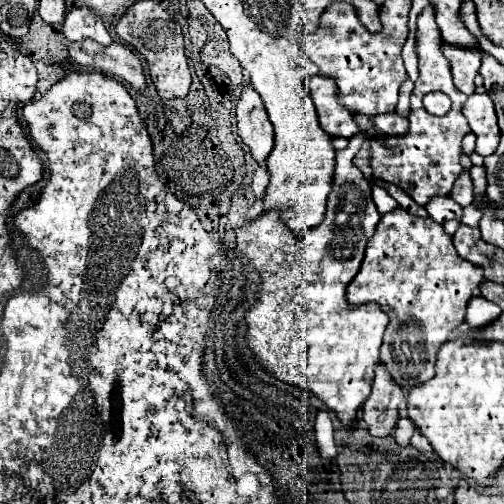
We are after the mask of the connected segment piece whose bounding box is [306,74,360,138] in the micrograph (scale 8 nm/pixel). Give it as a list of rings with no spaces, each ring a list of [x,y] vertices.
[[[310,76],[306,88],[316,104],[318,120],[324,132],[330,136],[344,136],[352,138],[360,132],[358,124],[354,122],[354,114],[348,108],[338,104],[338,86],[328,76]]]

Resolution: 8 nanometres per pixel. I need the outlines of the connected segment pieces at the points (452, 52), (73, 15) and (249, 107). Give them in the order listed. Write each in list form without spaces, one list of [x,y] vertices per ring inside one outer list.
[[[442,42],[442,52],[450,64],[450,72],[454,76],[454,84],[466,96],[474,94],[474,76],[482,64],[480,48],[458,48],[454,44]]]
[[[76,8],[76,10],[70,10],[66,14],[66,20],[64,20],[64,28],[62,28],[66,40],[70,42],[78,42],[78,40],[94,40],[102,46],[108,46],[112,44],[112,38],[108,34],[108,30],[104,28],[102,20],[88,8]]]
[[[248,84],[244,86],[236,106],[238,134],[250,148],[256,162],[264,162],[274,146],[274,130],[258,92]]]

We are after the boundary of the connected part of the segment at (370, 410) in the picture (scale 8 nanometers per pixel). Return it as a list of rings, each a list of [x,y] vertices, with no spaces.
[[[382,362],[376,364],[376,378],[372,384],[372,392],[364,402],[364,424],[368,426],[372,436],[388,436],[396,426],[400,416],[400,406],[406,402],[406,392],[390,380]]]

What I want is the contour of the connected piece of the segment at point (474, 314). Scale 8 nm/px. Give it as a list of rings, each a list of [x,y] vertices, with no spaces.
[[[474,296],[468,304],[468,310],[466,310],[466,322],[470,326],[486,326],[486,324],[494,322],[500,316],[500,312],[502,310],[494,302],[488,302],[480,296]]]

